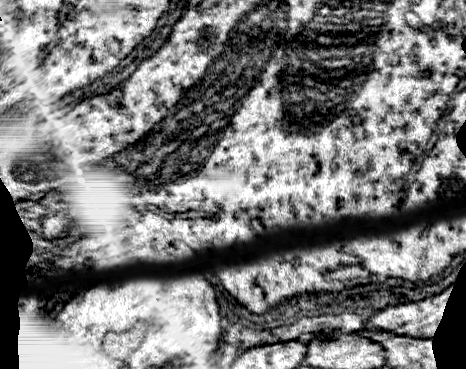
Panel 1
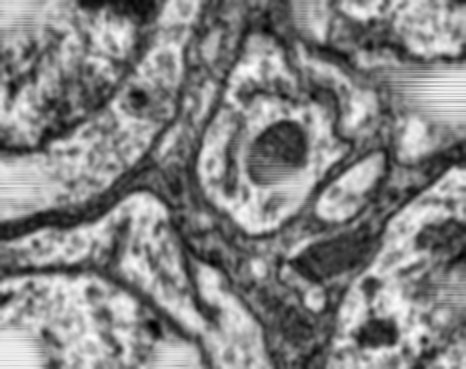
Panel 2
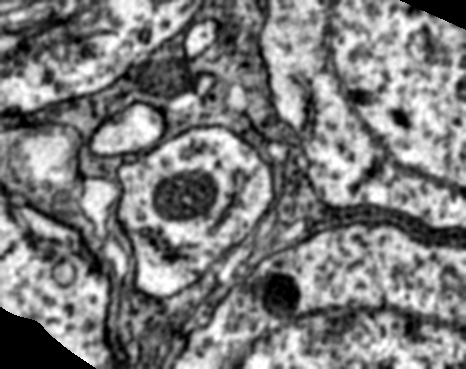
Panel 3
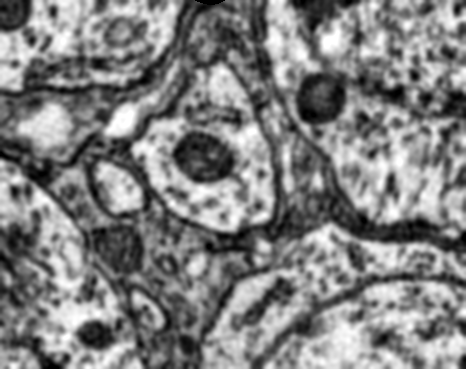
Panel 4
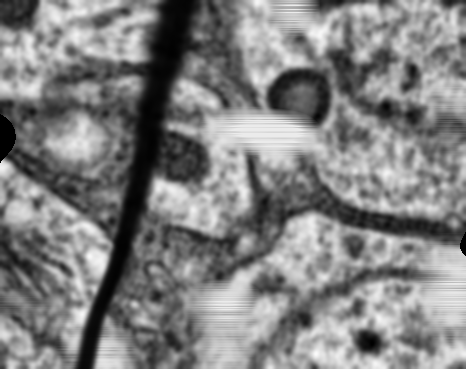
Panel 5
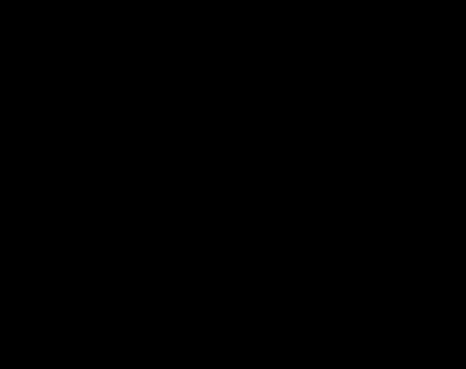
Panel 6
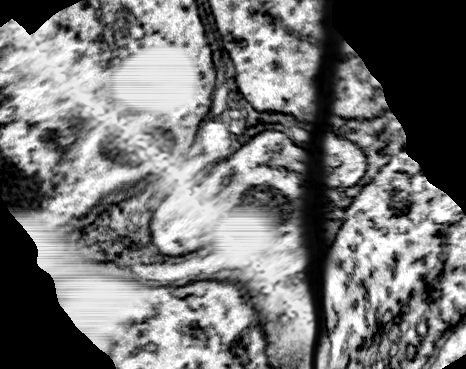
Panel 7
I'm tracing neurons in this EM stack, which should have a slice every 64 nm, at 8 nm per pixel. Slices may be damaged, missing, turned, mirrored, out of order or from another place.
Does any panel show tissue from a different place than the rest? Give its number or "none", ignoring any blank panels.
1

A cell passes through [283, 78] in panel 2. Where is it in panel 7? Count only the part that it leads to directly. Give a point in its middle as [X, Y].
[264, 201]

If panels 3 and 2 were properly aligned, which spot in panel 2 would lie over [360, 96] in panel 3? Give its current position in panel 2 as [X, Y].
[156, 330]

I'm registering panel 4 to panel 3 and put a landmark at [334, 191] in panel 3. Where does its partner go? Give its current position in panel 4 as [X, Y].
[328, 234]

